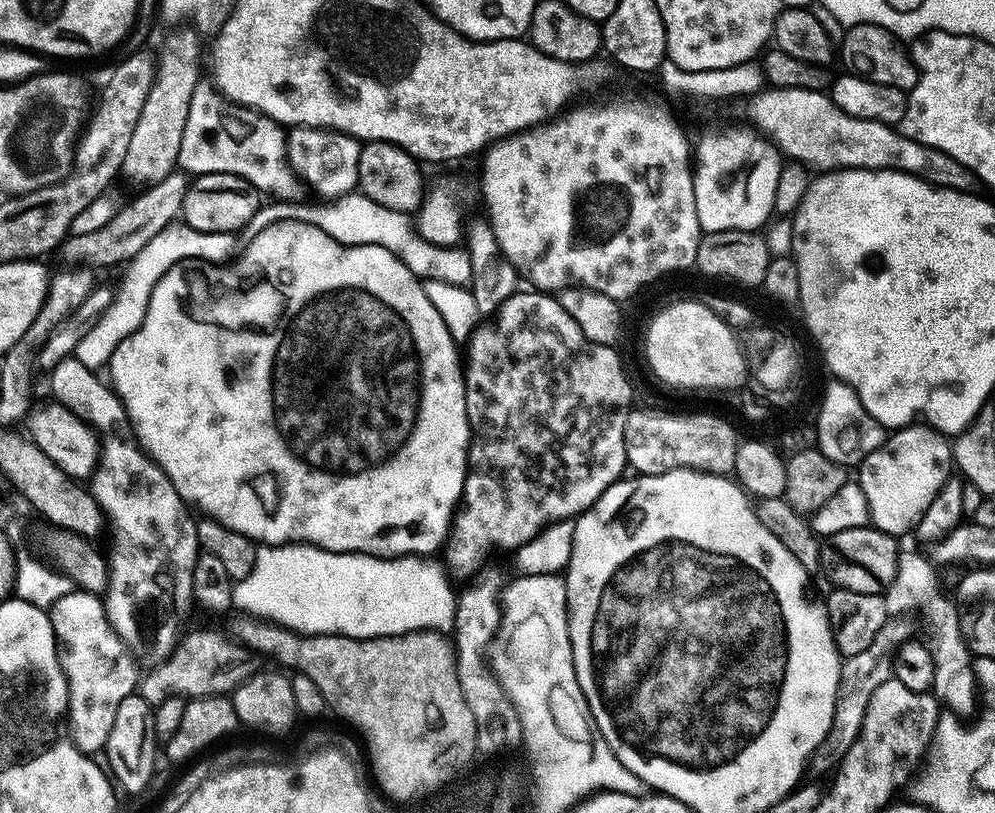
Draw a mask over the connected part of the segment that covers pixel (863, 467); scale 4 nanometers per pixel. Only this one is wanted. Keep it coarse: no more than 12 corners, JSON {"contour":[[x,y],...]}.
{"contour":[[931,426],[893,431],[860,461],[871,523],[911,533],[953,475]]}

